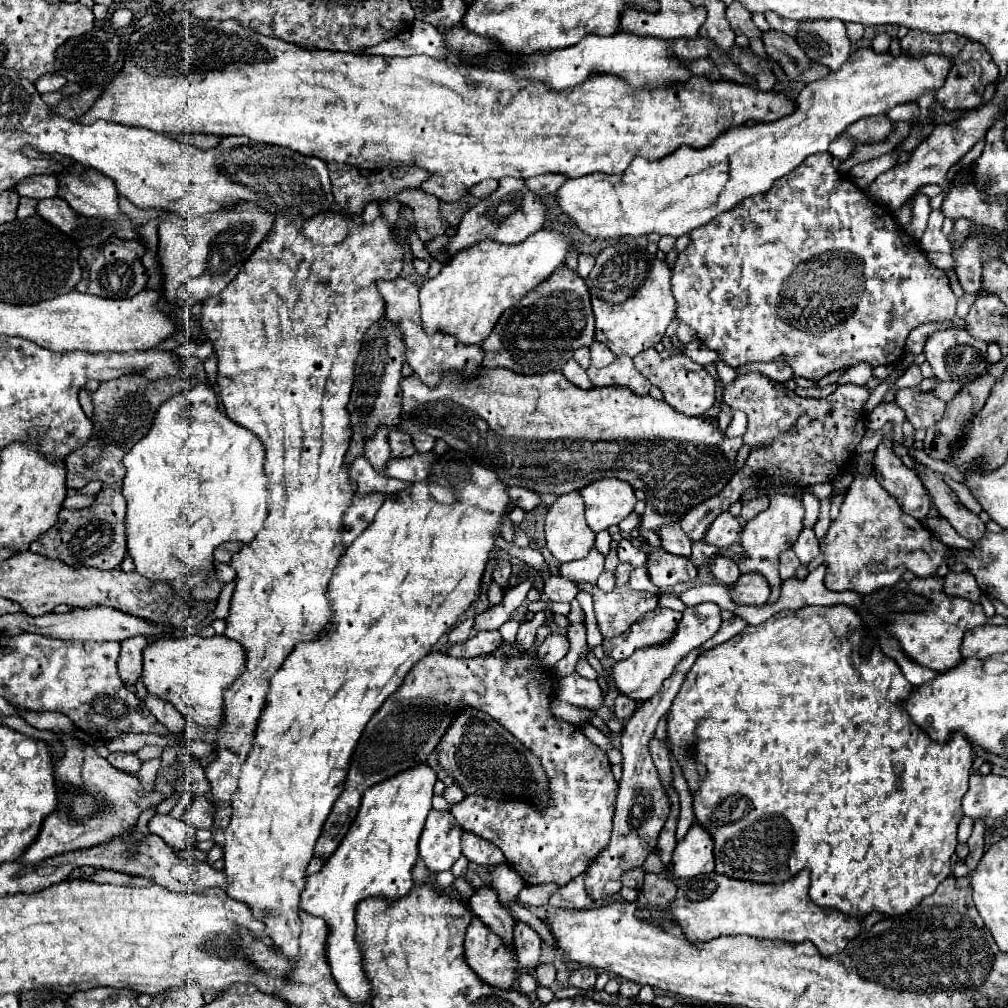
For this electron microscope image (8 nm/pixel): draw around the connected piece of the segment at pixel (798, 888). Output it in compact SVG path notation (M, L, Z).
M801 871L799 875L795 875L793 879L781 885L757 885L751 881L737 881L717 873L675 881L675 885L677 885L677 895L671 901L671 921L677 923L677 927L683 931L683 935L689 941L709 941L721 935L749 935L761 941L769 939L769 941L789 941L789 943L811 941L819 949L819 953L829 955L841 951L849 939L861 933L861 917L841 915L841 911L819 907L809 899L809 871Z

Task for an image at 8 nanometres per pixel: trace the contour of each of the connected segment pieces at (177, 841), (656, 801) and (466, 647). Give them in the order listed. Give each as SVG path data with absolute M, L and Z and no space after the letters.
M157 813L157 815L149 821L147 829L149 829L153 835L159 835L159 837L161 837L169 847L173 847L173 849L189 849L189 847L195 843L193 833L191 833L191 829L185 825L185 821L173 819L171 815L161 815L161 813Z
M693 649L693 653L689 653L689 657L683 657L681 665L677 665L673 675L663 681L661 689L649 701L645 701L623 727L623 733L621 733L623 777L619 781L619 791L617 791L611 841L601 853L597 853L597 857L591 861L591 865L587 867L587 873L585 873L585 891L593 901L603 901L603 899L617 895L621 891L621 875L625 871L641 867L645 857L649 853L653 853L657 847L659 833L669 817L669 801L667 801L665 793L661 793L657 769L655 769L651 753L649 753L649 741L653 739L659 719L667 715L667 711L673 703L673 697L677 695L687 671L693 667L697 657L699 657L699 649Z
M481 631L475 637L471 637L469 641L461 643L461 645L453 645L449 649L449 655L453 657L479 657L479 655L489 655L495 649L499 649L499 645L503 643L499 631Z

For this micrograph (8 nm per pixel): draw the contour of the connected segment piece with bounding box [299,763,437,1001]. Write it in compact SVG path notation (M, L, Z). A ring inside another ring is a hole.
M419 763L413 769L397 773L391 779L369 787L363 793L359 813L345 839L329 857L325 867L307 879L307 885L301 893L299 907L309 915L325 919L331 929L327 941L327 959L339 989L353 1001L373 999L361 965L363 957L353 935L355 907L361 899L375 895L395 901L413 887L411 869L419 859L417 841L421 837L425 817L431 811L435 781L437 773L427 763Z

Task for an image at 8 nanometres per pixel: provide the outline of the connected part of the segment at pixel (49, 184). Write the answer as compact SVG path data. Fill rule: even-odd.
M33 175L15 185L15 191L21 197L33 197L33 199L47 199L57 197L57 177L55 175Z

